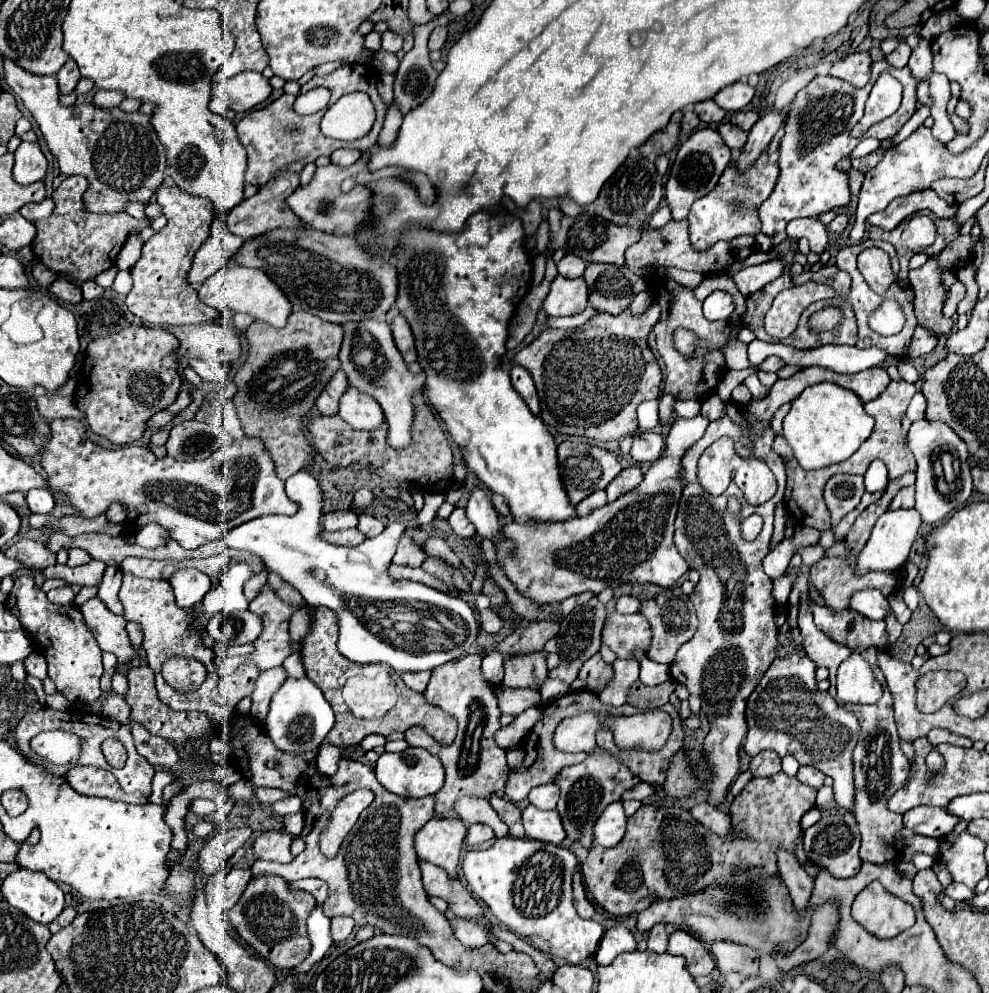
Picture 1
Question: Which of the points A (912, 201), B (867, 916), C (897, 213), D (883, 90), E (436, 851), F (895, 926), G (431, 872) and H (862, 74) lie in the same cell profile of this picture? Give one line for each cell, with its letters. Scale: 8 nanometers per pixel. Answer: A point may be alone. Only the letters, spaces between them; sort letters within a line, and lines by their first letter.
A C
B F
D
E
G
H

